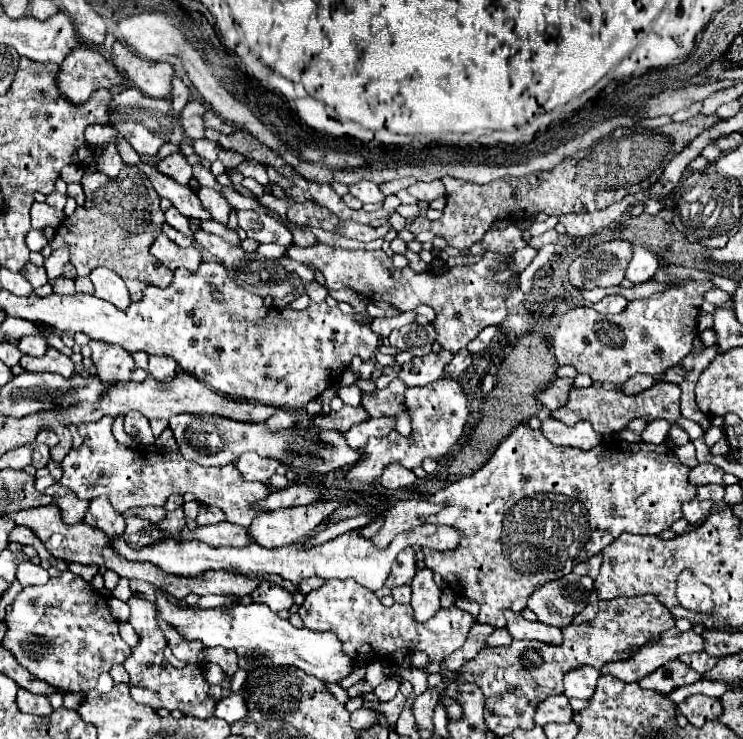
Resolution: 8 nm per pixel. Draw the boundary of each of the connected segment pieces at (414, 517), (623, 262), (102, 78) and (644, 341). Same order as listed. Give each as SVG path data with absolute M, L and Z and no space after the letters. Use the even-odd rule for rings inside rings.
M402 500L398 502L386 516L384 526L378 530L378 534L374 536L374 542L378 548L384 548L386 544L390 544L390 540L394 538L394 534L398 532L406 532L412 530L416 526L420 526L420 518L422 516L430 516L436 514L440 510L440 506L428 504L424 500Z
M610 240L594 246L586 254L578 256L570 268L568 278L578 290L596 286L618 286L632 260L632 244L626 240Z
M86 44L74 46L58 72L58 90L74 104L82 104L94 90L112 88L114 84L124 84L114 62L106 60Z
M690 280L682 286L658 292L648 300L630 300L620 314L598 314L586 306L570 308L550 338L556 360L558 364L574 366L580 374L588 374L594 382L606 380L620 384L638 372L652 376L662 374L692 350L690 340L698 336L696 318L704 294L710 288L710 280ZM604 334L614 334L614 346Z

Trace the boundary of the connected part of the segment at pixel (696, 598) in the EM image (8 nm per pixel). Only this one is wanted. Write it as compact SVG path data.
M684 570L680 574L676 594L678 594L678 600L684 608L698 612L698 614L706 614L706 616L714 614L714 602L712 602L710 586L706 586L698 578L694 578L694 574L690 574L690 570Z

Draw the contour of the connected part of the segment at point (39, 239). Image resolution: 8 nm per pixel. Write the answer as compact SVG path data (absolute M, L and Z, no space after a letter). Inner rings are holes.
M30 230L26 236L26 244L28 244L28 248L32 248L32 252L40 252L48 242L46 242L42 230Z

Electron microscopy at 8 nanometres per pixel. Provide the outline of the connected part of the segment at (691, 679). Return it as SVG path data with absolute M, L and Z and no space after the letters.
M668 662L666 666L654 670L652 674L648 674L646 678L642 678L638 684L642 688L650 688L656 692L670 692L676 686L684 686L684 684L694 684L698 682L702 676L696 670L690 670L684 662Z

